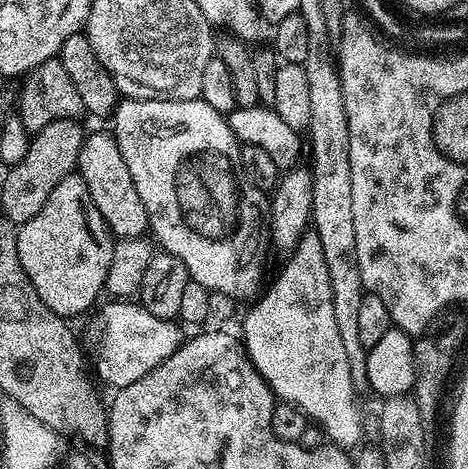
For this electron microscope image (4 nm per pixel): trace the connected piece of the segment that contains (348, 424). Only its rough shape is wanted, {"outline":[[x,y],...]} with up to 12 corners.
{"outline":[[309,230],[245,316],[277,400],[362,443],[323,246]]}

